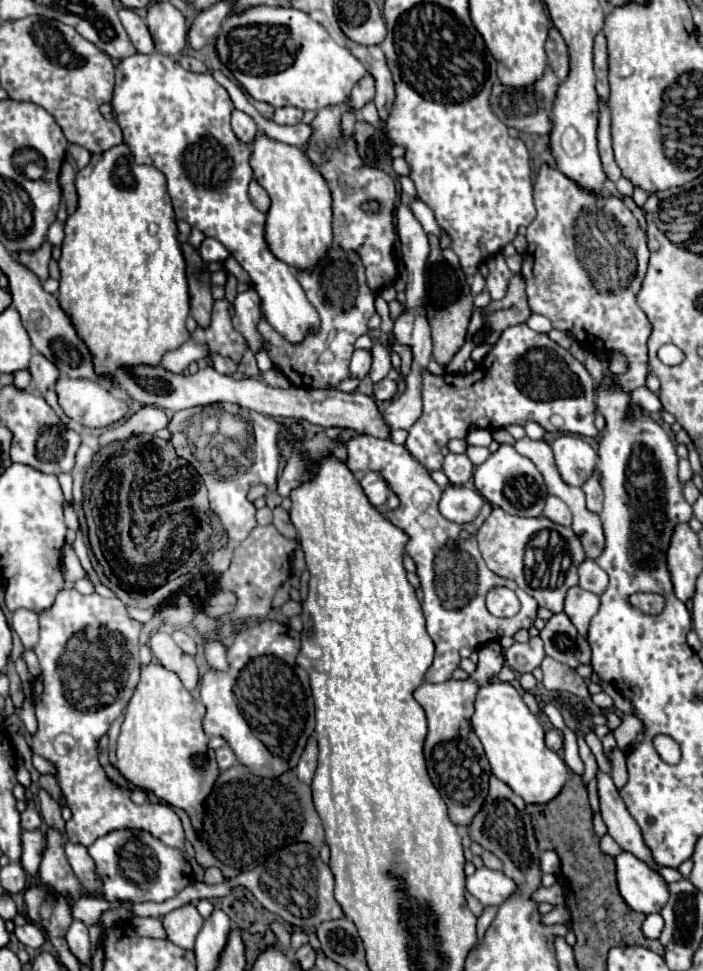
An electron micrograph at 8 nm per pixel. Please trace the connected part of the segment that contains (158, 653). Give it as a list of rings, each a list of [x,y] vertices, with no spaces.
[[[165,631],[153,633],[149,639],[149,649],[151,649],[153,657],[159,661],[159,665],[173,671],[181,679],[181,683],[185,685],[187,691],[193,691],[197,687],[199,673],[197,673],[195,659],[189,657],[187,653],[183,653],[169,633],[165,633]]]

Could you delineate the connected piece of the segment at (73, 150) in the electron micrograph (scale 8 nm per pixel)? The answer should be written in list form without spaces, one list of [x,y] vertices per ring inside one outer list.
[[[69,145],[69,155],[77,161],[79,167],[85,167],[89,163],[89,159],[91,159],[91,153],[87,149],[79,147],[79,145]]]

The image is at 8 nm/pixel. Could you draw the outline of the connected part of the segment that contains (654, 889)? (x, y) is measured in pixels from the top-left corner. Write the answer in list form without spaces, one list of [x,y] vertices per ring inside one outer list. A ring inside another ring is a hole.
[[[623,851],[617,861],[617,885],[625,903],[639,913],[659,913],[669,899],[669,885],[661,875],[637,859],[633,853]]]

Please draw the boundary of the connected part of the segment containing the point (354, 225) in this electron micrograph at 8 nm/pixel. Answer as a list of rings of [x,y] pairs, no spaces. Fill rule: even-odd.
[[[323,107],[317,111],[315,119],[311,121],[313,135],[309,139],[305,155],[313,163],[313,167],[323,175],[331,193],[333,193],[333,235],[335,245],[345,251],[355,251],[365,263],[365,277],[371,291],[385,289],[395,283],[397,265],[393,259],[393,211],[395,211],[395,183],[393,179],[381,171],[367,167],[361,157],[357,155],[355,139],[351,135],[343,135],[341,131],[341,107]],[[367,199],[377,199],[379,211],[367,213],[361,205]]]

